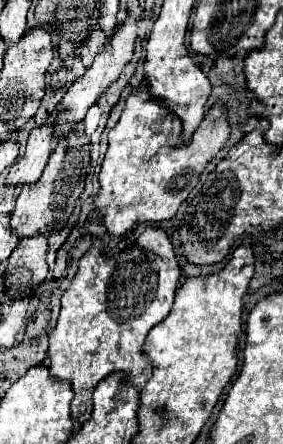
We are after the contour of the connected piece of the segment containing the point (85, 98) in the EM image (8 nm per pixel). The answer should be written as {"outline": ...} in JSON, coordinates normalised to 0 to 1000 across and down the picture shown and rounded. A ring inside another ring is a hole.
{"outline":[[[449,36],[428,54],[413,54],[413,68],[399,72],[399,81],[378,90],[378,99],[364,104],[364,113],[336,126],[322,153],[279,171],[251,198],[237,203],[223,230],[216,230],[216,248],[201,252],[201,288],[194,288],[194,306],[230,306],[237,297],[251,297],[251,288],[265,279],[279,279],[300,266],[300,252],[314,248],[322,234],[336,234],[336,225],[371,207],[371,198],[385,198],[428,167],[435,149],[463,135],[470,126],[470,108],[477,108],[477,90],[484,90],[484,45],[477,36]]]}

